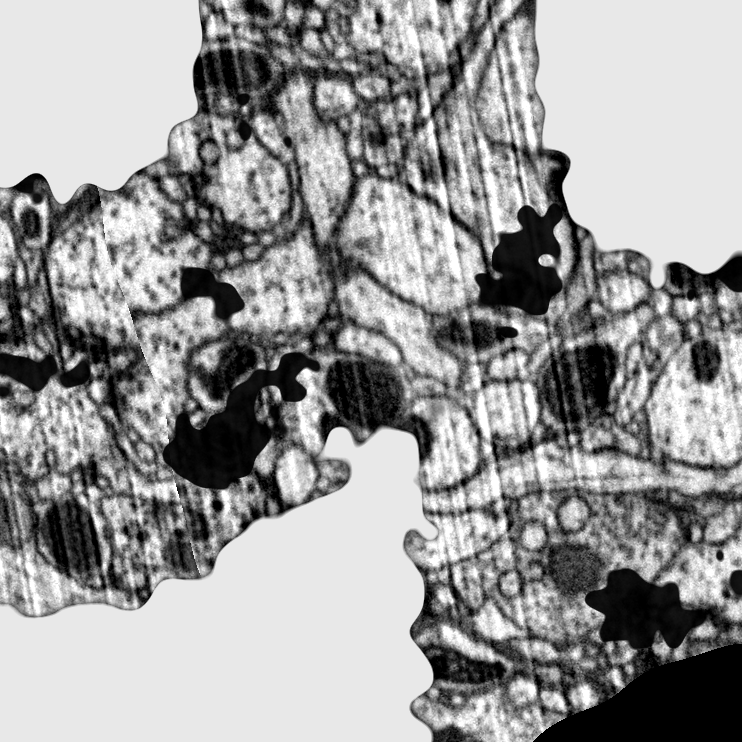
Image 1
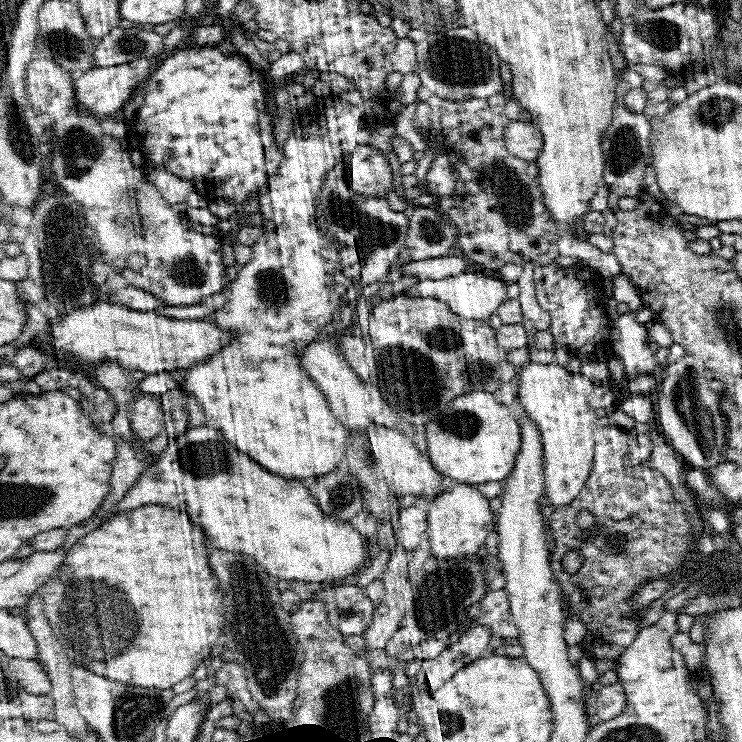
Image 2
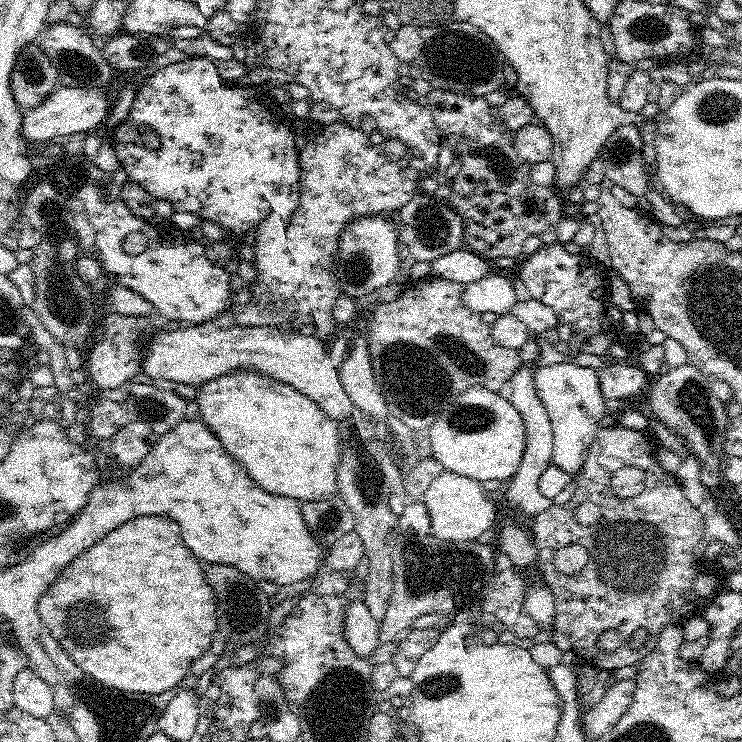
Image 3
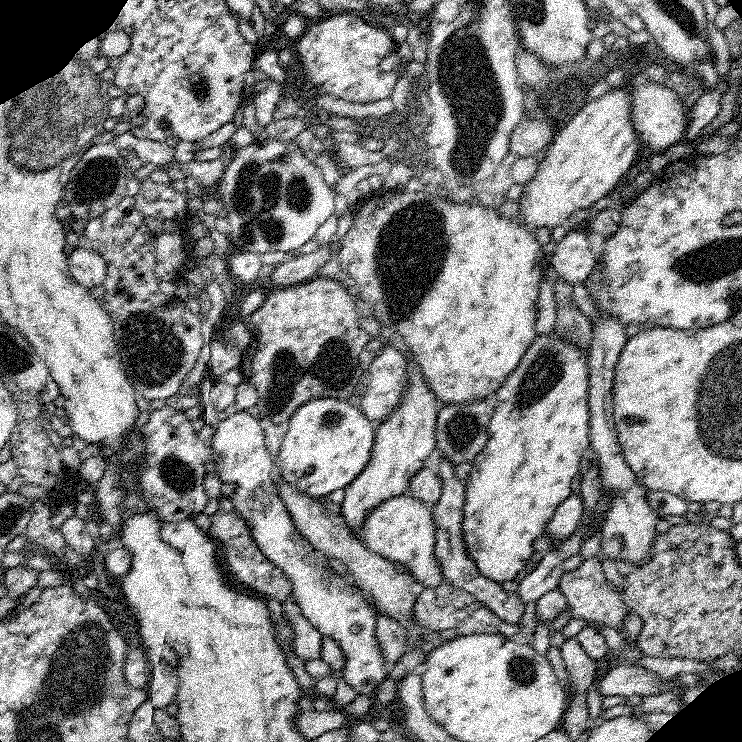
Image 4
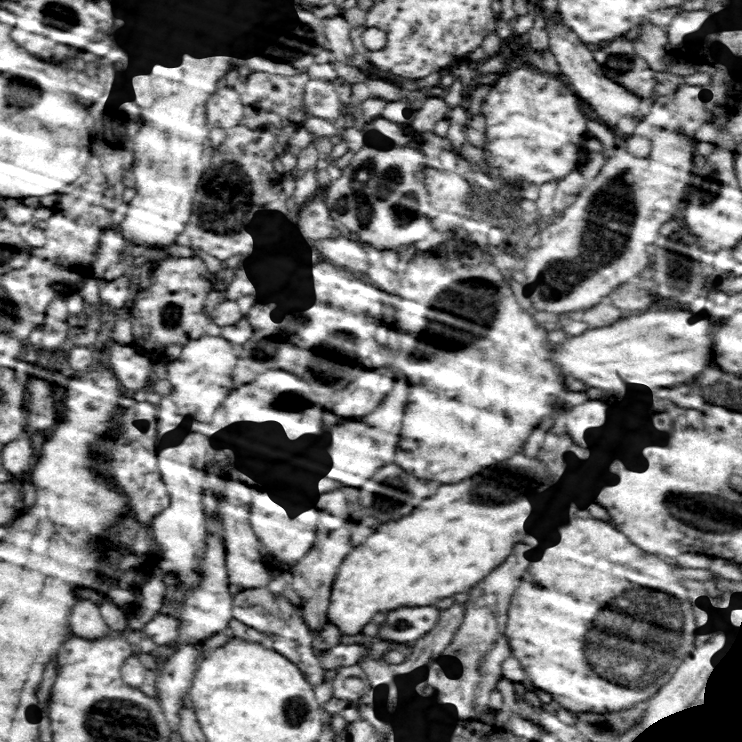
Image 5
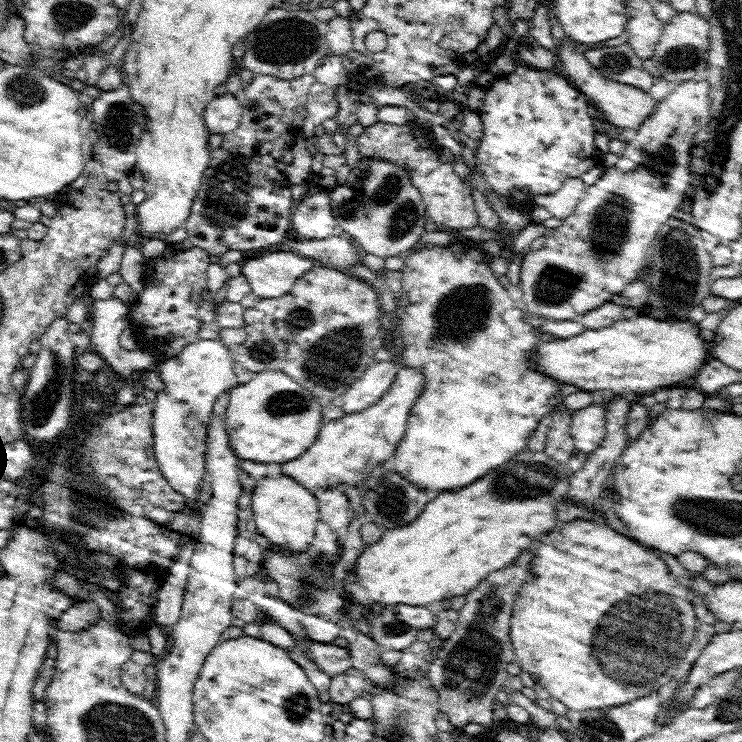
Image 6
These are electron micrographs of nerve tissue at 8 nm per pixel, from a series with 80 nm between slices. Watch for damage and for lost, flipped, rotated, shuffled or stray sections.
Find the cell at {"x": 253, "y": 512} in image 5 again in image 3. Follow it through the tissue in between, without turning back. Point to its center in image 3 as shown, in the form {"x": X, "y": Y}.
{"x": 460, "y": 509}

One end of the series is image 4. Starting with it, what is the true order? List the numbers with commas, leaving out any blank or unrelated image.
4, 5, 6, 2, 1, 3

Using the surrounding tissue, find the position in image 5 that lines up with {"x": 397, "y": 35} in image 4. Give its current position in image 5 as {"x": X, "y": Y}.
{"x": 582, "y": 134}

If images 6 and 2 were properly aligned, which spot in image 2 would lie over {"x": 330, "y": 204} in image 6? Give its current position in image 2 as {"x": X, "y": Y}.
{"x": 414, "y": 224}

